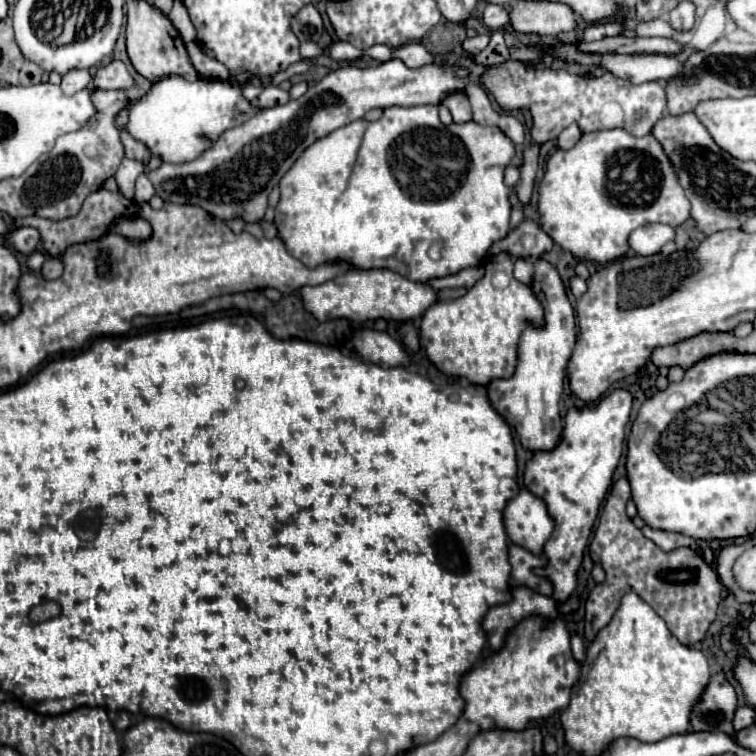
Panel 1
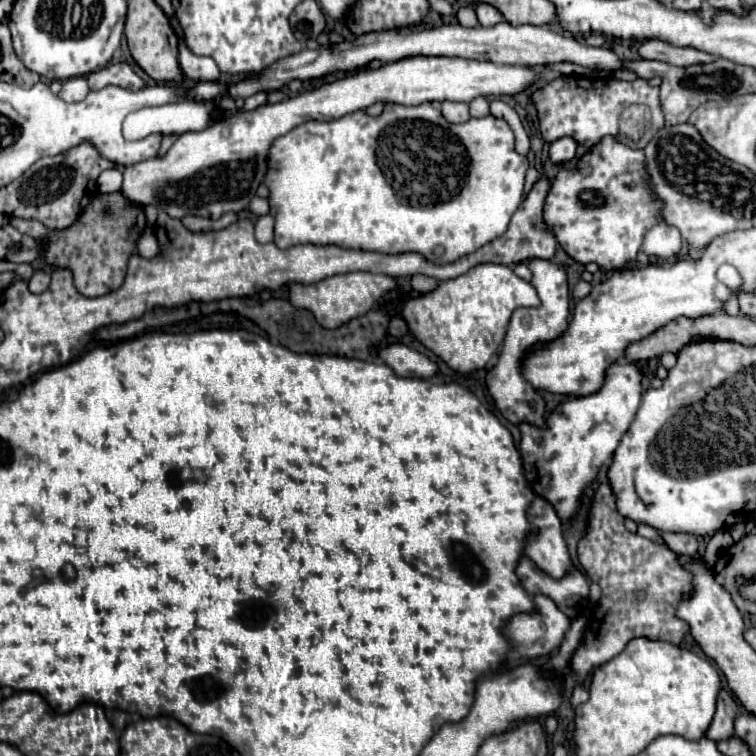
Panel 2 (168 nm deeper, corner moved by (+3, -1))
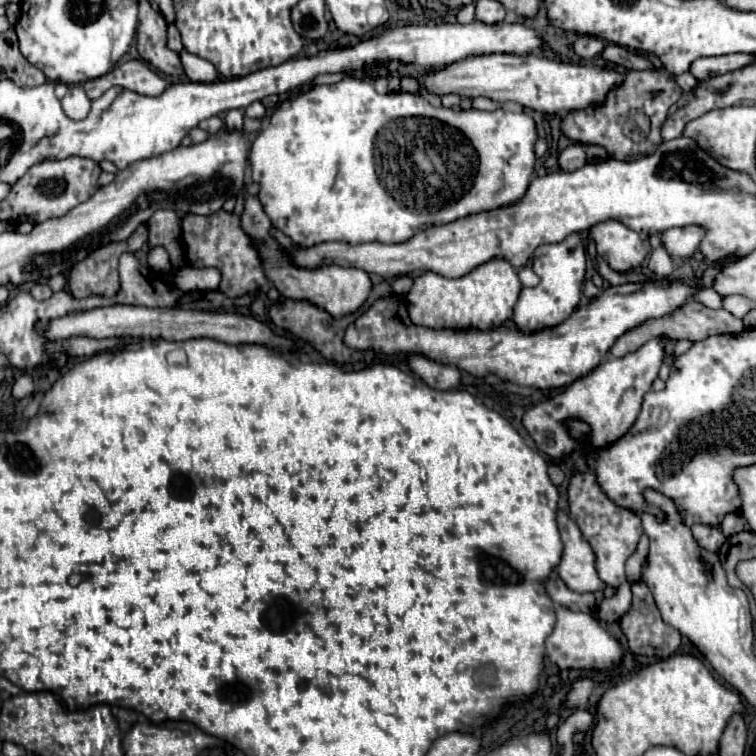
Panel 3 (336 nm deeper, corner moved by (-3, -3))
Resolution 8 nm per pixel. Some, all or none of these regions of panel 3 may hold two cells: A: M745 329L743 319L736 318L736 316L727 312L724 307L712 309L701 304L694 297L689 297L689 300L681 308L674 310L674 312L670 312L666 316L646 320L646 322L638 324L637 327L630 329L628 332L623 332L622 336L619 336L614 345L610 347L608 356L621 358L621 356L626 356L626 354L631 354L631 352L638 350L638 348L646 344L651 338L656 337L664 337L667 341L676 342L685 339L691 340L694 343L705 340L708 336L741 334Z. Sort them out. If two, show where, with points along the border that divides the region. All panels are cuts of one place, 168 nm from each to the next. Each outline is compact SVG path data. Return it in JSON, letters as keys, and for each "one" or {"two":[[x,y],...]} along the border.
{"A":"one"}

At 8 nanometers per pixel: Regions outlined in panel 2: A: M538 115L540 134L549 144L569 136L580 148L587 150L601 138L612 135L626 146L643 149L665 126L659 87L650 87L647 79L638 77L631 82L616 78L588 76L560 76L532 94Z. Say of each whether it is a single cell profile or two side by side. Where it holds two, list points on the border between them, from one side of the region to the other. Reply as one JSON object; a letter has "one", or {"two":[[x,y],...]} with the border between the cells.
{"A":"one"}

